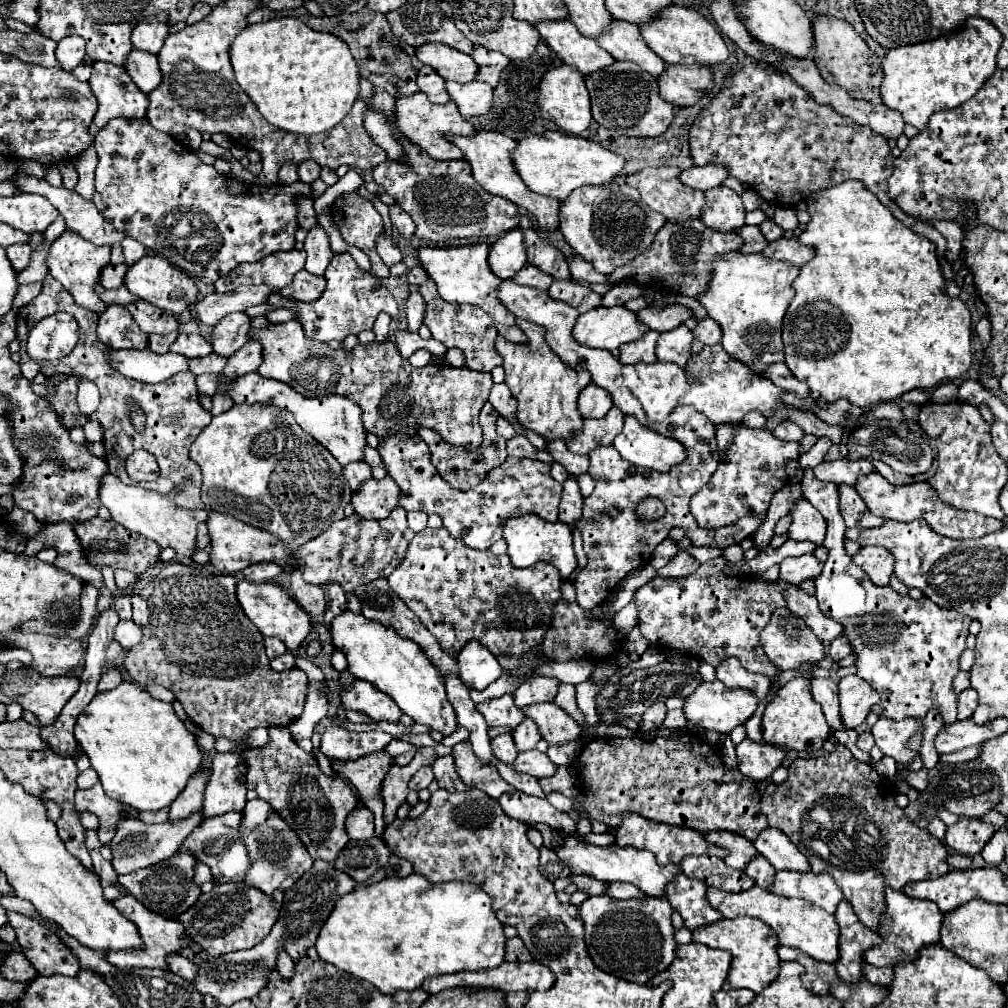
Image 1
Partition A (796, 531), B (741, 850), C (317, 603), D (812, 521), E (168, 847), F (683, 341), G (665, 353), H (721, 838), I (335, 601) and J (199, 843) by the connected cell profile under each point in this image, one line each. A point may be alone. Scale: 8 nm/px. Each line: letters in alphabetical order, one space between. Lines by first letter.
A D
B H
C
E
F G
I
J

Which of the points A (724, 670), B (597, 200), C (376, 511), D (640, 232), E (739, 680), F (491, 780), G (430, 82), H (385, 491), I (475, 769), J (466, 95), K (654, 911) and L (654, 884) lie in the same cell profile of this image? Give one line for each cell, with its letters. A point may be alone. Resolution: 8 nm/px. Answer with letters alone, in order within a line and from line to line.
A E
B D
C H
F I
G
J
K
L

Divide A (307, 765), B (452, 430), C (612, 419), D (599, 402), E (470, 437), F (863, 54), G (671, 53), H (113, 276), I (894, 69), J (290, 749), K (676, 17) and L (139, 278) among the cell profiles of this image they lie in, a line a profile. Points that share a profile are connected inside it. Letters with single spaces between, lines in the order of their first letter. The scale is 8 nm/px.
A J
B E
C
D
F
G K
H
I
L

